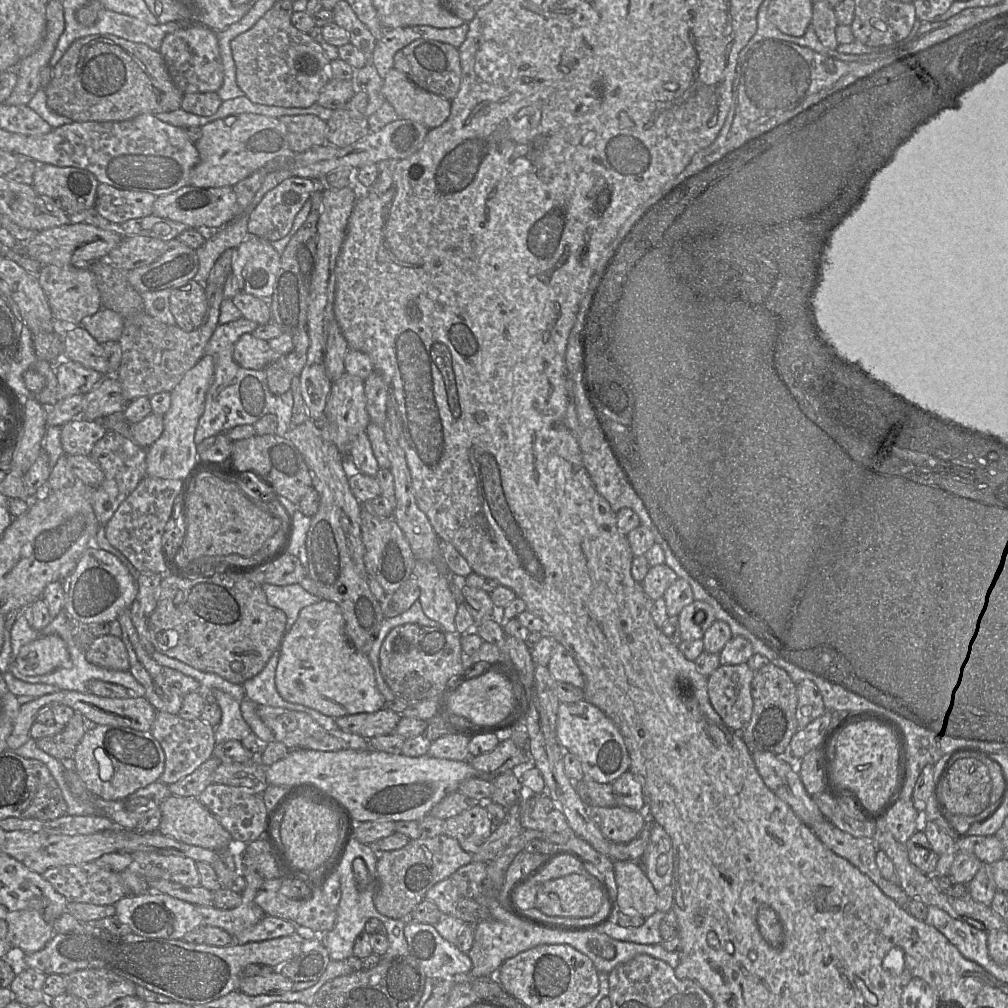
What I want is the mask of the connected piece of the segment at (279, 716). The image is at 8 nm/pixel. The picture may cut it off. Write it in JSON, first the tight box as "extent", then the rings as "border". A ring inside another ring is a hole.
{"extent":[257,705,326,750],"border":[[[258,705],[257,713],[273,732],[274,739],[283,743],[289,750],[302,748],[306,738],[326,731],[305,712]]]}

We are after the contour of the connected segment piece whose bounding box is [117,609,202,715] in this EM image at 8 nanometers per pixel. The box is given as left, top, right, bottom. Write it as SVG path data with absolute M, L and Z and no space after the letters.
M124 609L118 615L117 620L120 623L123 641L129 658L129 671L134 678L144 687L145 698L156 709L157 712L167 712L178 715L184 697L195 691L202 691L200 683L192 677L171 668L159 665L154 661L147 651L143 648L136 629L132 623L129 609Z

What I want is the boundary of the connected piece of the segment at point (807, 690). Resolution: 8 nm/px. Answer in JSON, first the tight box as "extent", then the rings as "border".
{"extent":[796,680,826,729],"border":[[[803,680],[797,686],[798,706],[796,718],[798,728],[803,729],[826,711],[822,695],[811,680]]]}

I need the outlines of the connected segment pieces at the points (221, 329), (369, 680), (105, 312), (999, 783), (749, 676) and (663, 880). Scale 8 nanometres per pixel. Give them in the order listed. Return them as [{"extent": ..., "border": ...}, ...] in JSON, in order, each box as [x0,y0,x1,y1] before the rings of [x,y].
[{"extent":[194,317,294,446],"border":[[[241,317],[235,321],[218,324],[204,349],[214,361],[214,377],[206,393],[204,411],[199,418],[194,443],[197,446],[204,439],[223,433],[239,425],[254,425],[266,414],[277,417],[276,433],[284,437],[292,425],[294,399],[292,391],[274,395],[268,388],[265,370],[243,368],[233,359],[233,349],[242,334],[252,333],[259,325]]]},{"extent":[275,599,386,718],"border":[[[320,599],[319,602],[304,607],[294,625],[285,633],[279,650],[275,686],[279,695],[287,702],[312,708],[333,718],[373,713],[385,707],[386,700],[377,687],[370,659],[349,643],[345,633],[345,620],[337,603]]]},{"extent":[81,307,124,343],"border":[[[101,307],[96,313],[85,318],[81,324],[99,343],[119,341],[124,319],[115,311]]]},{"extent":[948,751,1006,819],"border":[[[956,751],[948,755],[949,766],[951,766],[956,760],[961,758],[976,758],[983,762],[989,771],[992,782],[991,798],[989,807],[986,811],[979,814],[981,819],[987,819],[1002,803],[1005,794],[1006,780],[1004,778],[1002,767],[987,755],[982,754],[982,751]]]},{"extent":[708,663,755,732],"border":[[[747,663],[720,665],[708,676],[712,706],[727,727],[741,732],[753,711],[752,680],[755,672]]]},{"extent":[640,822,673,892],"border":[[[652,822],[649,842],[640,860],[646,876],[657,892],[671,885],[673,847],[668,833],[657,822]]]}]

